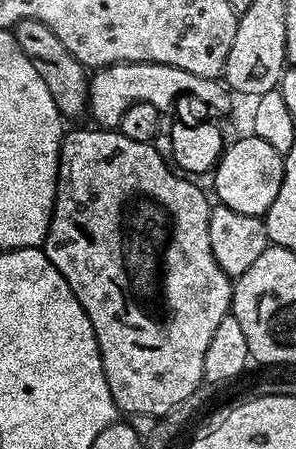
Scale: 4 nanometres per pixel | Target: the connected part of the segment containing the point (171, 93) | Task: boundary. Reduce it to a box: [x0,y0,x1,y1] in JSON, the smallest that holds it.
[88,63,232,129]

